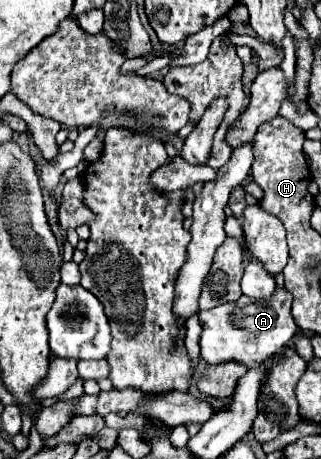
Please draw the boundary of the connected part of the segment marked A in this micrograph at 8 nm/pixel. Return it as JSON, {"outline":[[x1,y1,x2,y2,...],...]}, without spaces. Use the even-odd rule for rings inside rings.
{"outline":[[277,288,269,300,241,298,233,304,221,304,217,308,199,312,201,320,201,356,207,364,219,364,225,360,241,360,243,364,261,364,273,354,281,352,297,334,297,324,291,316,293,296,285,288]]}

